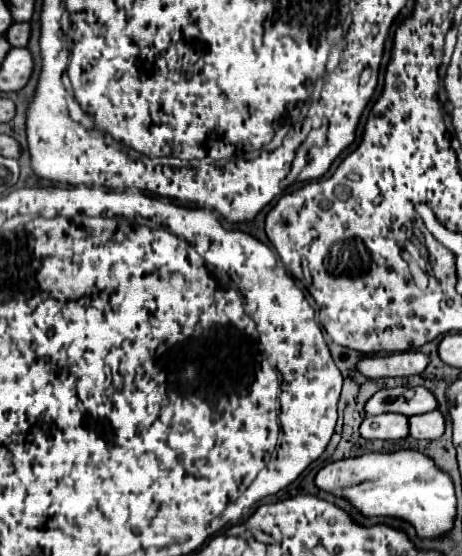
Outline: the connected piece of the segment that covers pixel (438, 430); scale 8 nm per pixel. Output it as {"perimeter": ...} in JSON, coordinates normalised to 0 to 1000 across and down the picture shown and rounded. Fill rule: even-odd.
{"perimeter":[[[950,737],[890,748],[885,763],[890,763],[885,781],[903,791],[942,791],[942,788],[955,788],[963,777],[963,752]]]}

